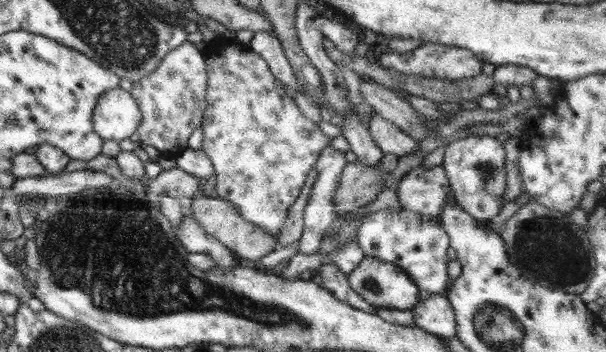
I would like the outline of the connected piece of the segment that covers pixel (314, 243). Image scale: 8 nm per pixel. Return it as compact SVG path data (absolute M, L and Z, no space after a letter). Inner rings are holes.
M326 147L318 158L314 168L318 172L318 177L310 191L310 197L304 208L304 226L302 238L299 240L300 254L312 255L319 252L320 243L325 233L331 227L336 215L334 211L333 195L335 194L338 182L347 165L345 153L336 151L332 147Z

